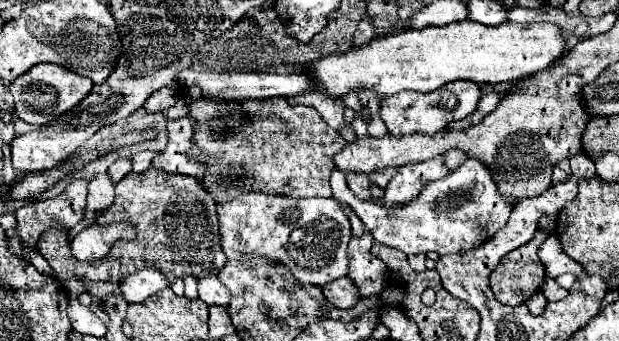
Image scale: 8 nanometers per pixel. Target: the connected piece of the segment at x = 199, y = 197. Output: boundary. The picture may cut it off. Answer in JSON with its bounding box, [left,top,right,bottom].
[39,169,227,285]

